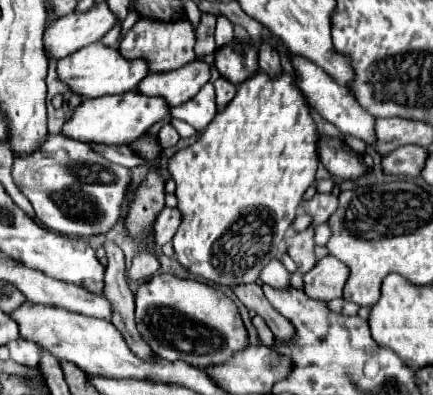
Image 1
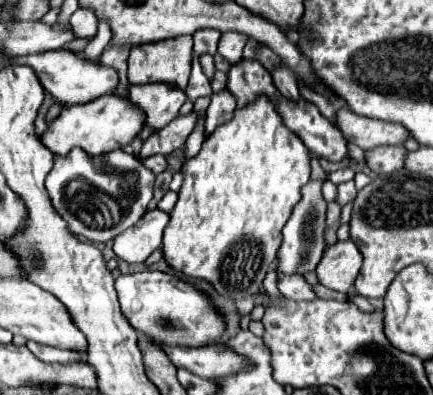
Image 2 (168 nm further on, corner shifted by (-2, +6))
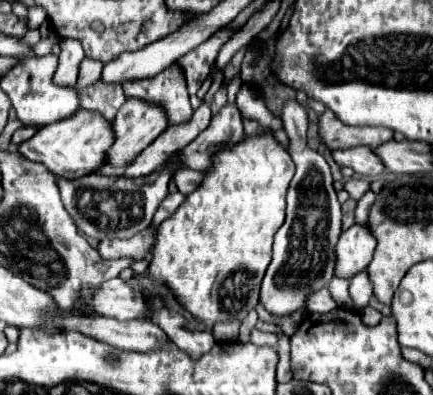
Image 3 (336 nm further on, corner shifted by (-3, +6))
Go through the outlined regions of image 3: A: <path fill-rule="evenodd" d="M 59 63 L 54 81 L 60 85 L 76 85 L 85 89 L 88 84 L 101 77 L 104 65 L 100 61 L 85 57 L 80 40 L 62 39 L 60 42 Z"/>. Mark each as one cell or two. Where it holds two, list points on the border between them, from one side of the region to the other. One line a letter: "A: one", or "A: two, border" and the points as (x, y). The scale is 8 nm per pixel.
A: two, border (86, 57), (79, 63), (75, 80), (76, 84)

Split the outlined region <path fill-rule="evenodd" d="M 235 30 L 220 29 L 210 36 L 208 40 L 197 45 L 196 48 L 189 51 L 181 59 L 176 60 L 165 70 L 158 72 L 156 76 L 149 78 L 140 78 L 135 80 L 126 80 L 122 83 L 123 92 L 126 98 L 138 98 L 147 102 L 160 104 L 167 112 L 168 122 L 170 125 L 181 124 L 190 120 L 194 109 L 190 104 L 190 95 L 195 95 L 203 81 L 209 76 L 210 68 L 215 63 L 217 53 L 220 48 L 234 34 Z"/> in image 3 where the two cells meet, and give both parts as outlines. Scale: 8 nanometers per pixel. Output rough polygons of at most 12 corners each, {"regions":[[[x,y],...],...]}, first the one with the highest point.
{"regions":[[[220,29],[176,60],[189,95],[209,76],[235,30]],[[177,61],[156,76],[126,80],[126,98],[160,104],[170,125],[194,112]]]}

